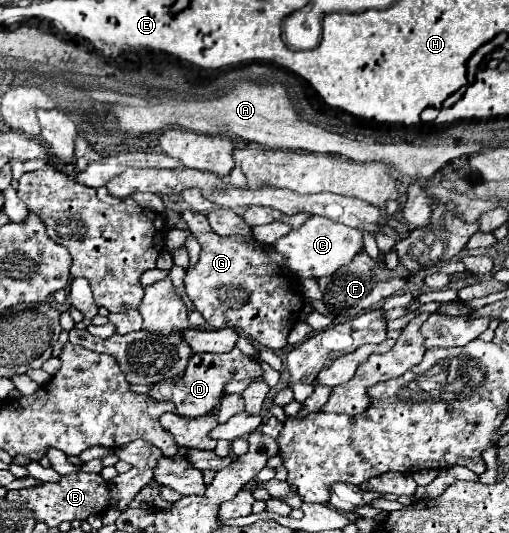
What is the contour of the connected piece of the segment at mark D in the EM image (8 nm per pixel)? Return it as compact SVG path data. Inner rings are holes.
M233 348L227 354L193 354L183 376L177 382L157 382L151 386L149 396L157 400L169 400L175 404L175 414L181 414L185 418L199 418L205 414L211 414L225 390L225 384L229 380L245 380L253 376L263 376L263 370L257 360L247 358L239 348Z

